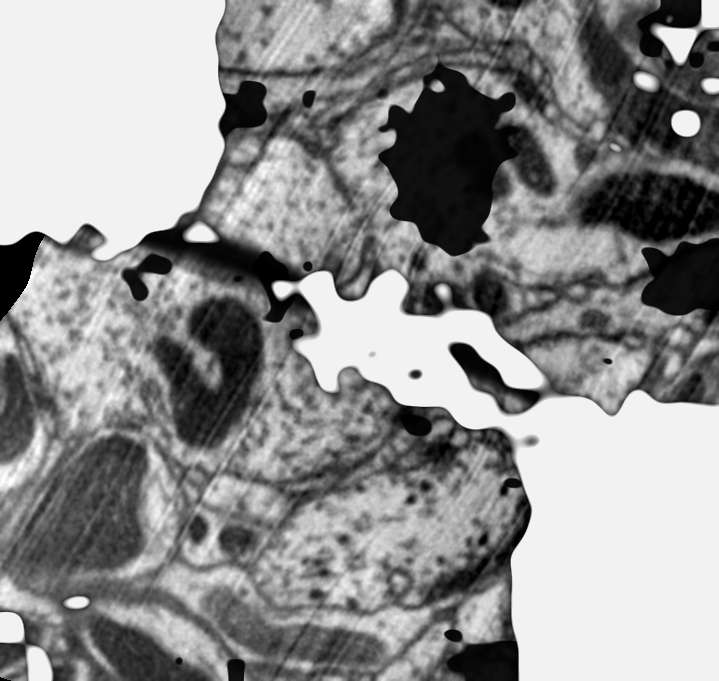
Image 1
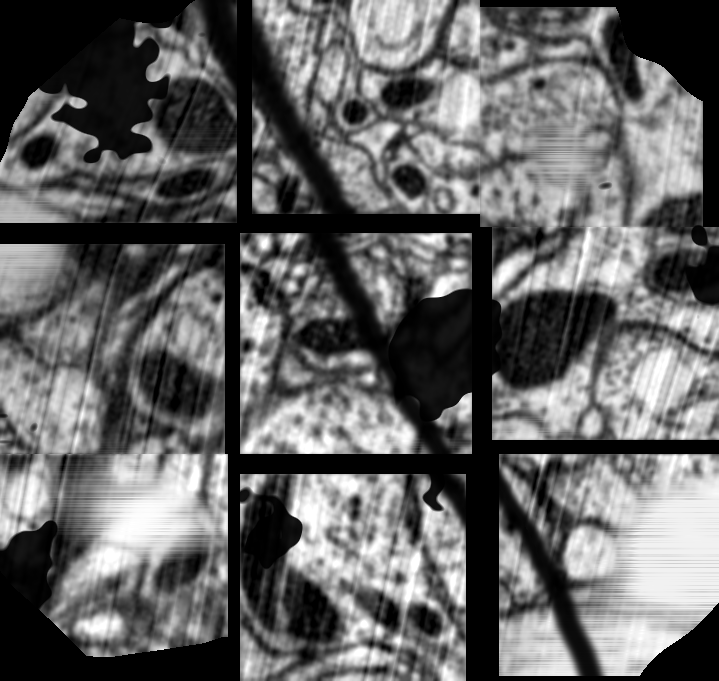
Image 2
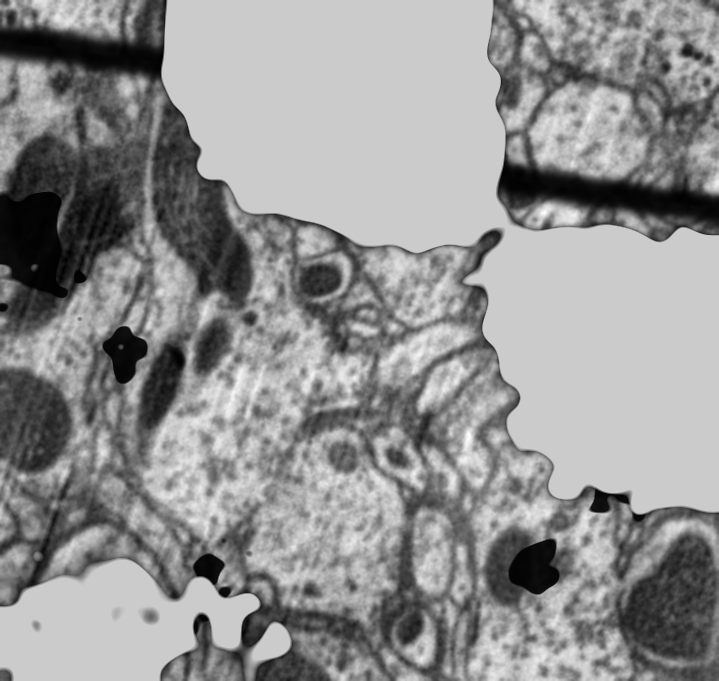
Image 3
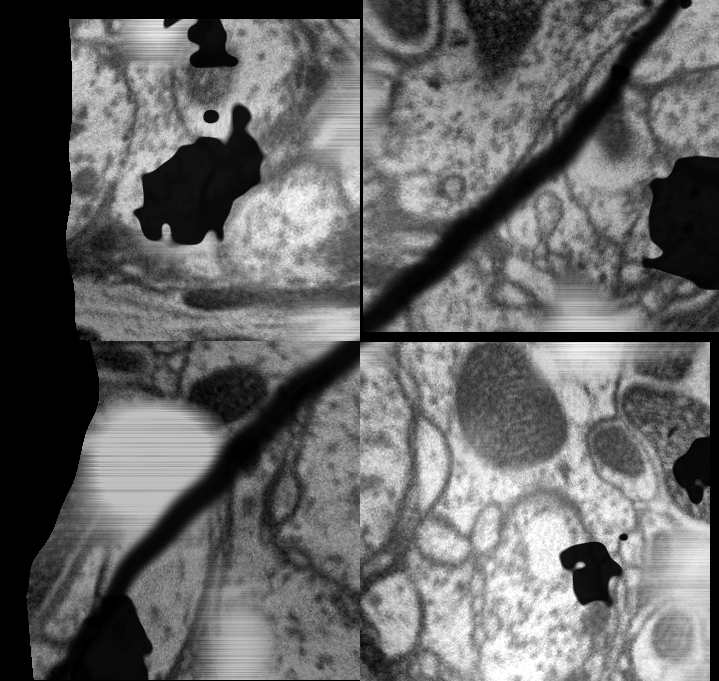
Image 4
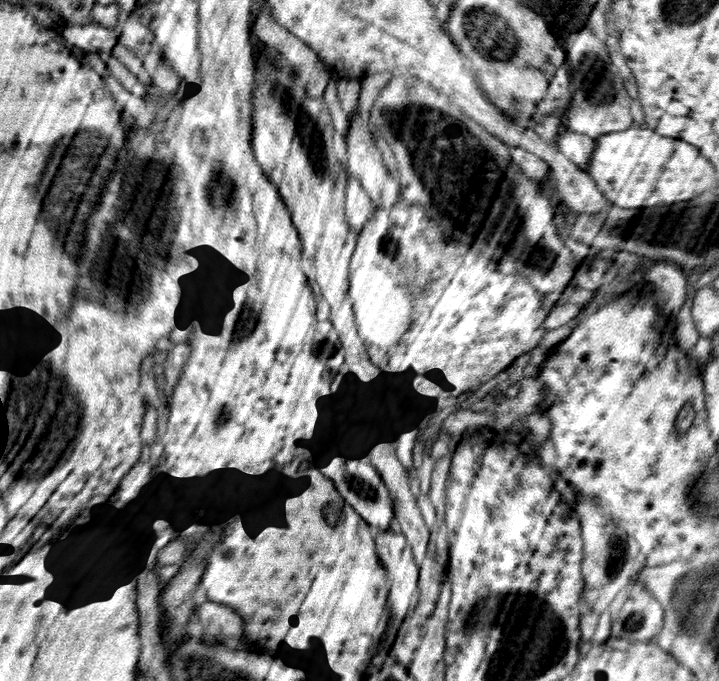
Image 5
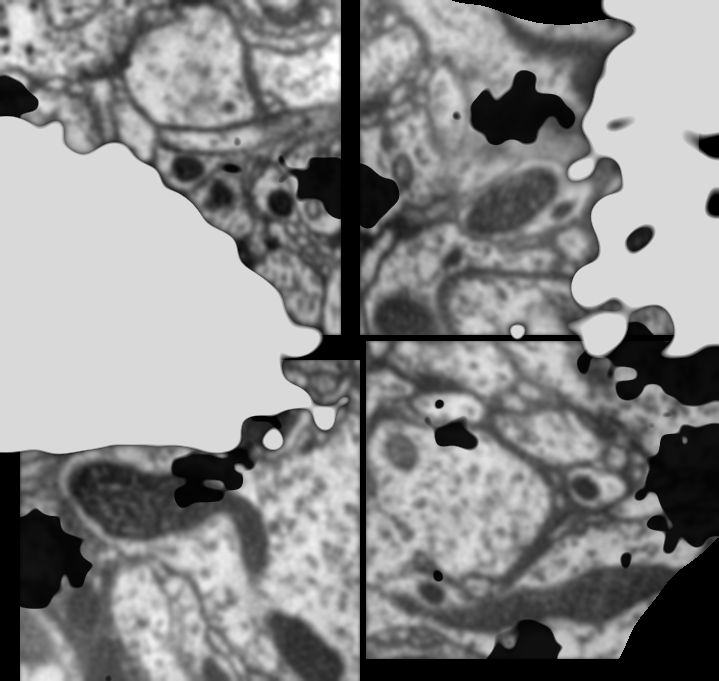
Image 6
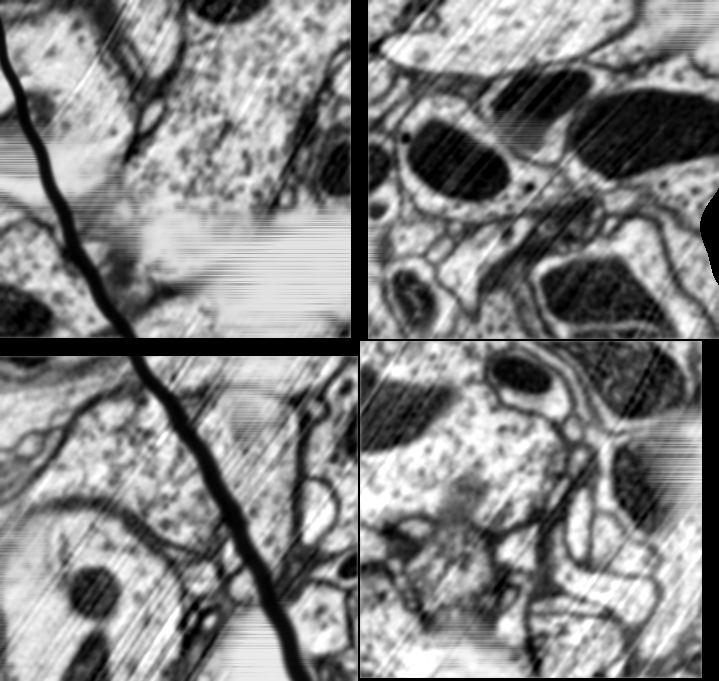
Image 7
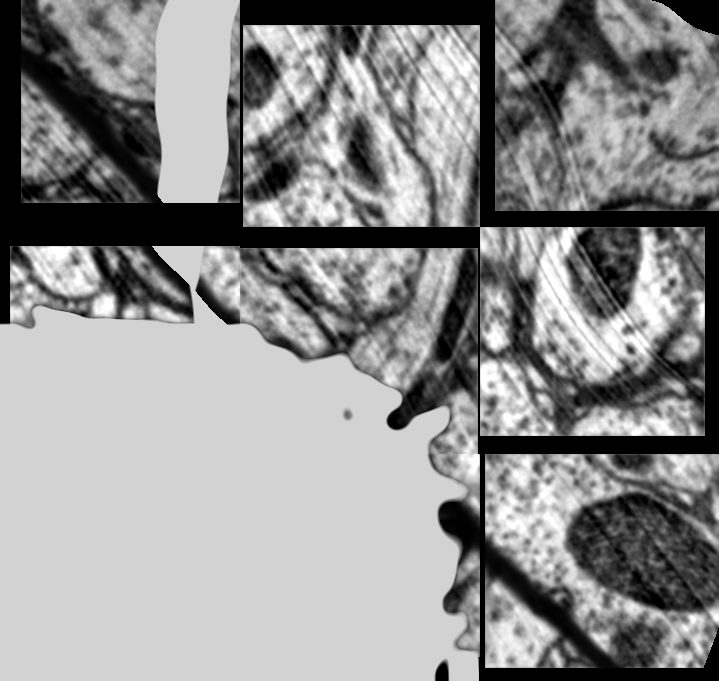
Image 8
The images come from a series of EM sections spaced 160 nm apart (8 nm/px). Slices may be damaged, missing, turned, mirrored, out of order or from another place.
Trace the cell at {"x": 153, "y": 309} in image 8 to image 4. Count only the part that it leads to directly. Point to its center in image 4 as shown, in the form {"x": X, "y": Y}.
{"x": 433, "y": 459}

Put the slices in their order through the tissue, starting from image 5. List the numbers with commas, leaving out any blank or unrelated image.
5, 1, 3, 6, 2, 4, 8, 7

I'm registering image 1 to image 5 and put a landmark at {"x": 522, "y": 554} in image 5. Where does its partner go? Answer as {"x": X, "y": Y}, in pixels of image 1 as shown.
{"x": 285, "y": 420}

